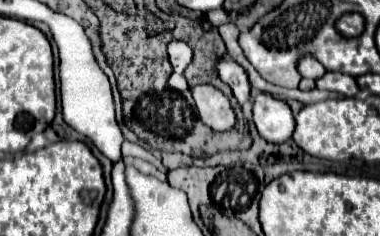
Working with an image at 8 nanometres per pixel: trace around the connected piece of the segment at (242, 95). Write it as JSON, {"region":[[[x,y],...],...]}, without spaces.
{"region":[[[221,59],[217,63],[217,71],[219,71],[219,77],[233,89],[233,95],[237,99],[239,105],[243,105],[247,99],[249,99],[249,81],[247,81],[247,73],[235,65],[235,63],[229,63],[225,59]]]}

